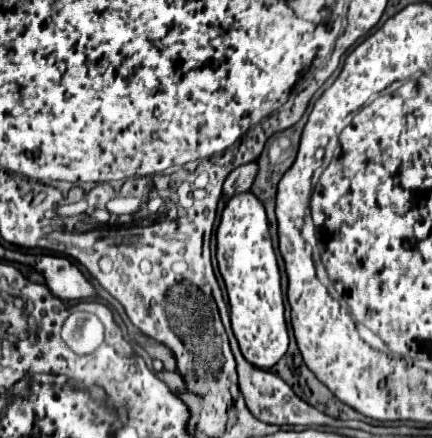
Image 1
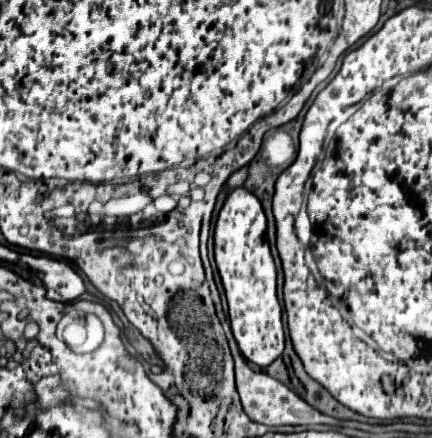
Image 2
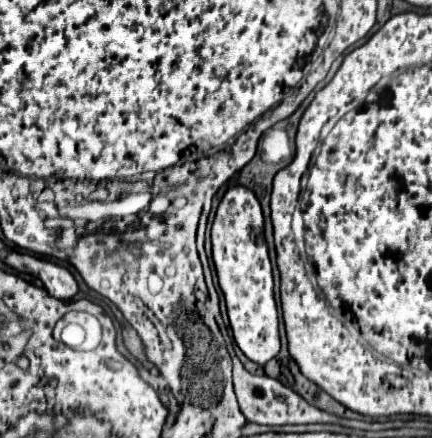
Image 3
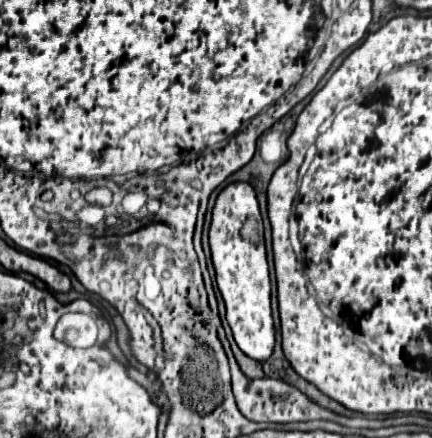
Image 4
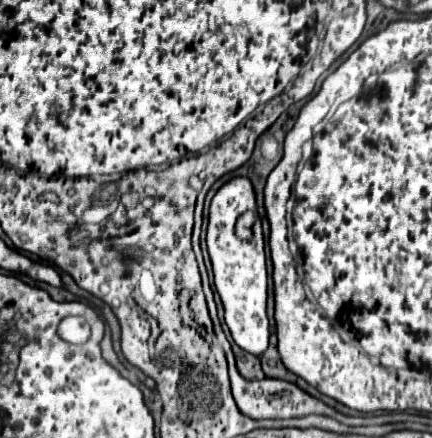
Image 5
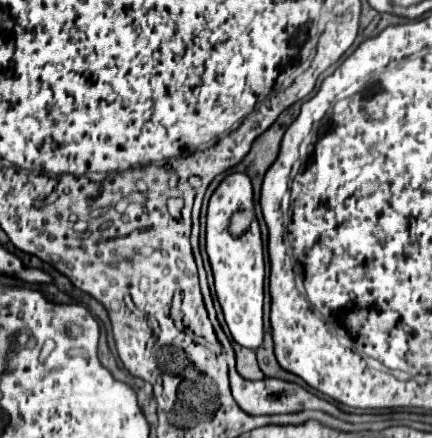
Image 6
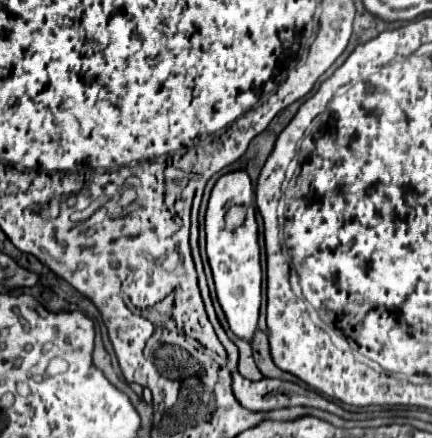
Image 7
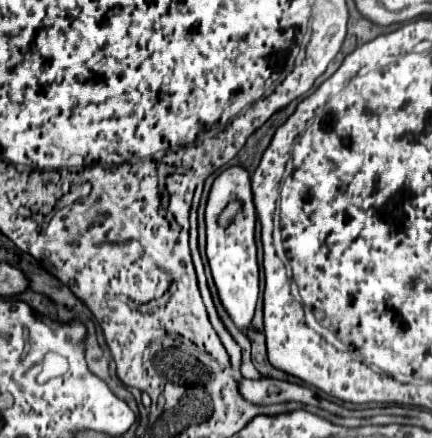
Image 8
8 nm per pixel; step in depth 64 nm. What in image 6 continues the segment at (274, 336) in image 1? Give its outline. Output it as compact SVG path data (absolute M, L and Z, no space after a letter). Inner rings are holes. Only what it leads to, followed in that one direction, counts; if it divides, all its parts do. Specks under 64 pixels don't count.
M230 174L222 180L208 204L208 226L206 226L206 252L210 258L210 266L214 272L216 296L224 310L226 324L234 342L244 348L256 350L264 342L264 280L266 276L264 252L259 222L256 218L249 229L240 238L230 234L230 218L232 214L252 208L254 192L252 182L246 174Z

